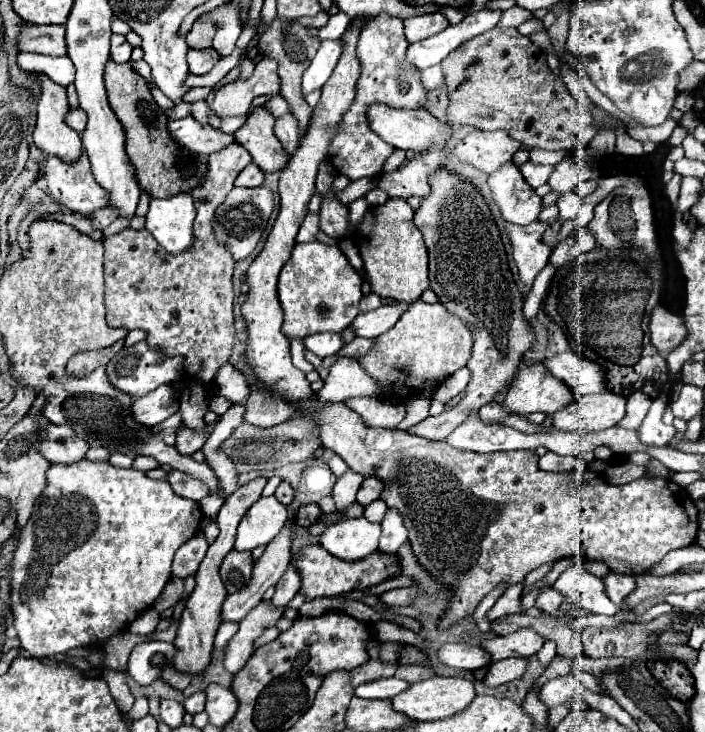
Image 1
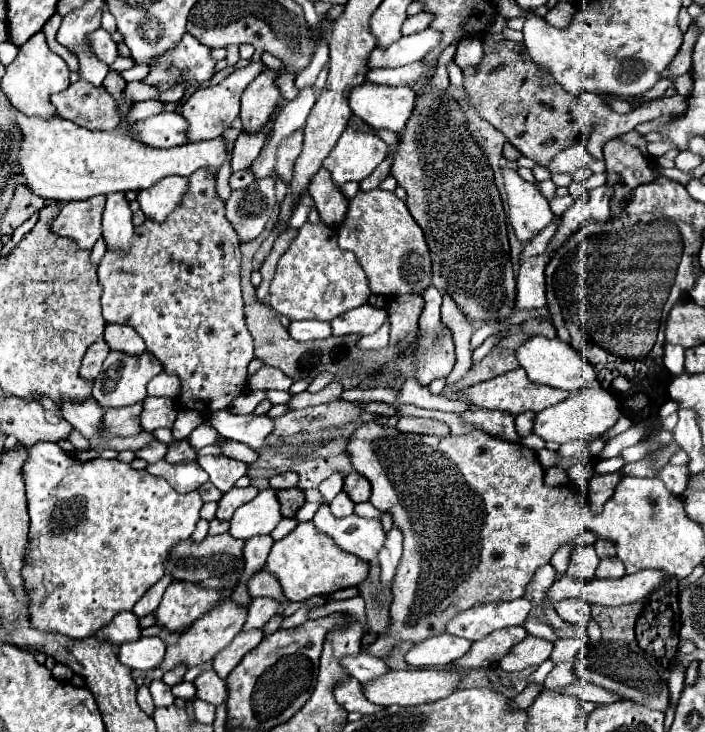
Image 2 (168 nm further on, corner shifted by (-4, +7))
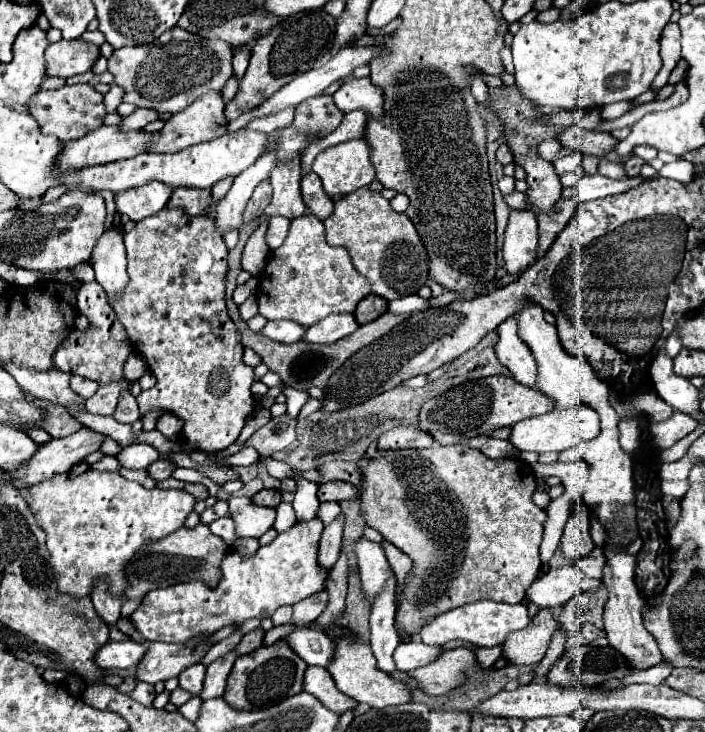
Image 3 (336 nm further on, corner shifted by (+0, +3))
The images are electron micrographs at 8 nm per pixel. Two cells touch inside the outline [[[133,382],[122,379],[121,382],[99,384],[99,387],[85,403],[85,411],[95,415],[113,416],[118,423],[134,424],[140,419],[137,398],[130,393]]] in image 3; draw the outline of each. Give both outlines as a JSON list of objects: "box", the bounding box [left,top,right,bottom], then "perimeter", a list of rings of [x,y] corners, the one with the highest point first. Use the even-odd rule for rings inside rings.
[{"box":[85,378,133,416],"perimeter":[[[126,378],[121,382],[99,384],[96,393],[86,400],[85,411],[95,415],[113,416],[121,393],[129,392],[132,385],[133,382]]]},{"box":[113,391,140,424],"perimeter":[[[124,391],[119,397],[118,406],[114,410],[113,419],[118,423],[134,424],[140,419],[140,410],[137,403],[137,398],[133,397],[132,393]]]}]

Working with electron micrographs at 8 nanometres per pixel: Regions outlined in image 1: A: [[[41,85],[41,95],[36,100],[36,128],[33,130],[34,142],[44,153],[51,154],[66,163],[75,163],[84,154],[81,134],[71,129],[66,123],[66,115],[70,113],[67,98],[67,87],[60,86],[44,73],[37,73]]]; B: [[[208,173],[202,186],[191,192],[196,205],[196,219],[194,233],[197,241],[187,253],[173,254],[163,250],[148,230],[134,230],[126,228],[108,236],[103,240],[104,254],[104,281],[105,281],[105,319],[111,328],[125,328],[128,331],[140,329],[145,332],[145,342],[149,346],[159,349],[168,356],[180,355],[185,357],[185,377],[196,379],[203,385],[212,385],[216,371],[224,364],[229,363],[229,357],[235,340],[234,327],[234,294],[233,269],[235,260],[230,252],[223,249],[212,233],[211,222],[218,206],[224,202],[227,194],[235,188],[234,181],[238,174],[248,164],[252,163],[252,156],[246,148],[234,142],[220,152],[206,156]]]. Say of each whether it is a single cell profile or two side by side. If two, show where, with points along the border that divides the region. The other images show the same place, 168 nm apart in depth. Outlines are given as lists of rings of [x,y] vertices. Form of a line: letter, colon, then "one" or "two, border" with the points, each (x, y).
A: one
B: one

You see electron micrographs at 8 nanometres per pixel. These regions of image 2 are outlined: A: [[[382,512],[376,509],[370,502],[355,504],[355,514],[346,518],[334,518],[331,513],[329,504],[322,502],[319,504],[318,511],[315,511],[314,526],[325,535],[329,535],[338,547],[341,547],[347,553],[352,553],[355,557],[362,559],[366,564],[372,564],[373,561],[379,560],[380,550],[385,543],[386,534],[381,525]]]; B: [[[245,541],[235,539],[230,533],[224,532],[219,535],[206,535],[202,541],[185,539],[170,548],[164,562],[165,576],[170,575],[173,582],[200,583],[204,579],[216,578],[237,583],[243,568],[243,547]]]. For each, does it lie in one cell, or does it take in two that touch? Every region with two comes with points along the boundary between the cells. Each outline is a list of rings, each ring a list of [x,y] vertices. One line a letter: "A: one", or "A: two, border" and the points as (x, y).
A: two, border (354, 514), (367, 518), (380, 521)
B: one

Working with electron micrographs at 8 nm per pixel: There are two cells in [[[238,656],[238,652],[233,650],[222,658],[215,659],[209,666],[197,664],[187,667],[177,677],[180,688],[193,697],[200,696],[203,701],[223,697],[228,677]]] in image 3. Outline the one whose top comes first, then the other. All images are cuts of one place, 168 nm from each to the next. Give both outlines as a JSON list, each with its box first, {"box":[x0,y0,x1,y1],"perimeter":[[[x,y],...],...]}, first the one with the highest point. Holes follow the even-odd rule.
[{"box":[200,650,239,701],"perimeter":[[[235,650],[229,651],[222,658],[215,659],[207,666],[204,678],[204,688],[200,692],[200,699],[206,701],[223,697],[226,692],[227,680],[234,668],[239,654]]]},{"box":[177,664,207,697],"perimeter":[[[204,664],[191,665],[177,677],[179,686],[182,690],[188,691],[193,697],[200,695],[204,688],[204,678],[207,666]]]}]

